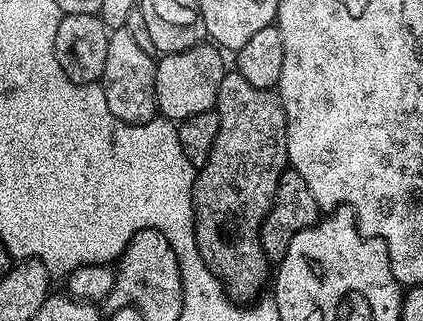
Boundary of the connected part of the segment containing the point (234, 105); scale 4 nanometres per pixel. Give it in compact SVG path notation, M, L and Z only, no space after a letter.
M236 69L227 70L226 75L220 81L216 110L220 117L220 133L216 133L216 145L212 145L212 153L208 157L208 161L194 176L194 236L196 237L196 245L198 246L199 253L202 255L202 259L208 265L208 269L212 269L212 273L220 280L223 287L226 288L227 295L235 303L246 305L263 294L262 286L265 283L267 286L268 280L272 275L272 264L266 258L264 249L260 245L260 229L267 213L270 212L270 206L274 204L274 194L278 188L280 177L288 170L288 160L286 157L286 114L282 108L281 99L278 98L274 91L256 89L256 85L244 81L244 77L240 77L240 73Z

